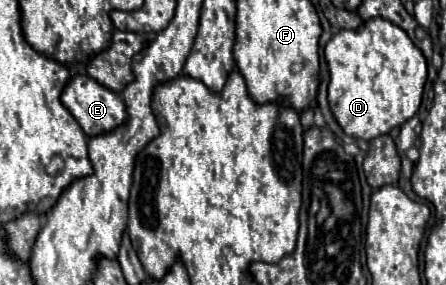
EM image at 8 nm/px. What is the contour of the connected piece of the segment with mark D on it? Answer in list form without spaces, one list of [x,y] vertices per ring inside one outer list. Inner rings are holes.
[[[374,17],[358,29],[338,31],[326,43],[324,57],[330,69],[330,109],[346,135],[370,141],[416,115],[426,83],[426,59],[392,21]]]

